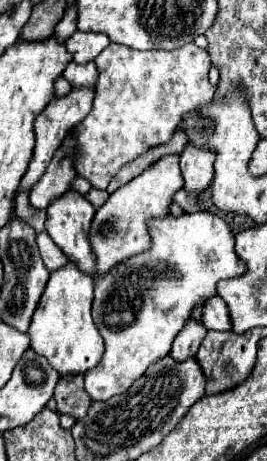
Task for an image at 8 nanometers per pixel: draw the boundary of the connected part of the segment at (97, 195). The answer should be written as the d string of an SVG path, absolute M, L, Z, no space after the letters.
M92 188L85 197L94 205L97 209L98 207L102 206L109 197L109 193L106 190L98 190Z

